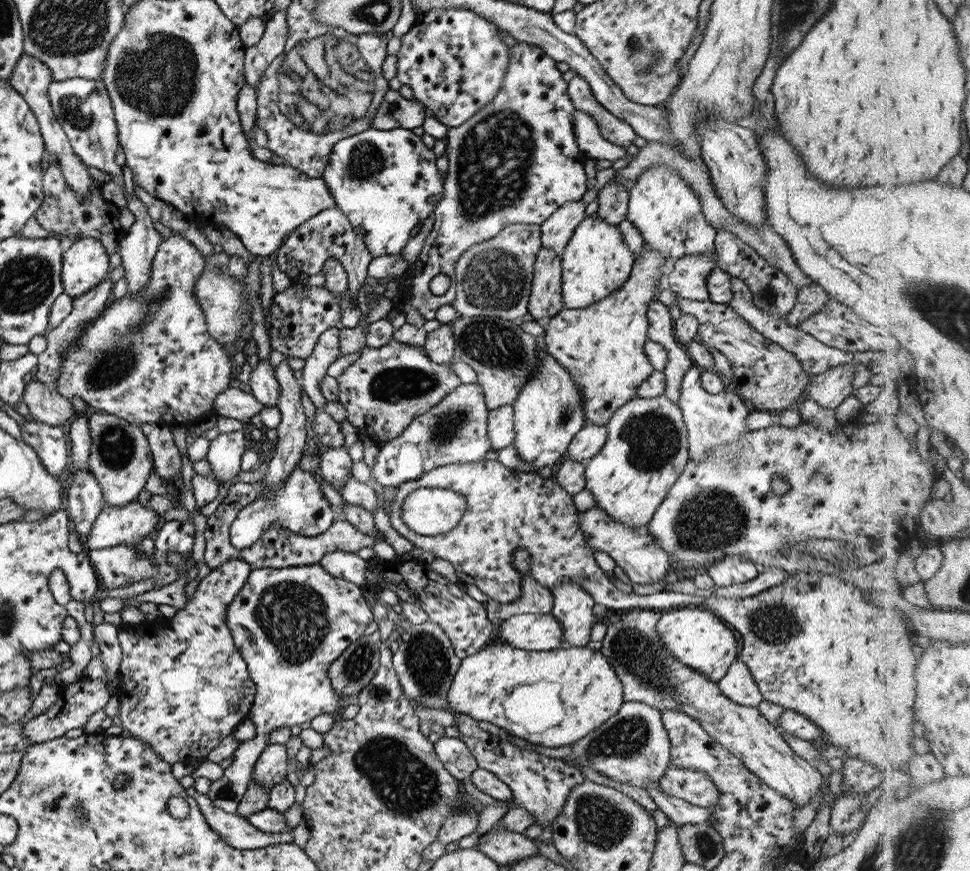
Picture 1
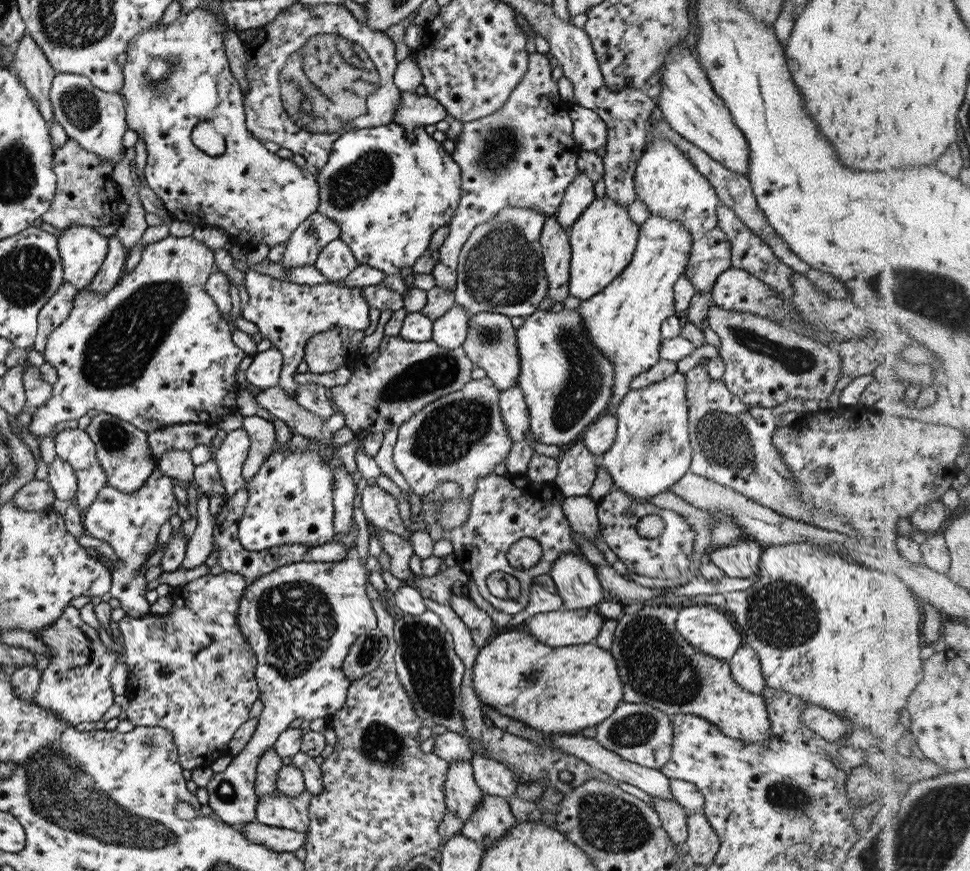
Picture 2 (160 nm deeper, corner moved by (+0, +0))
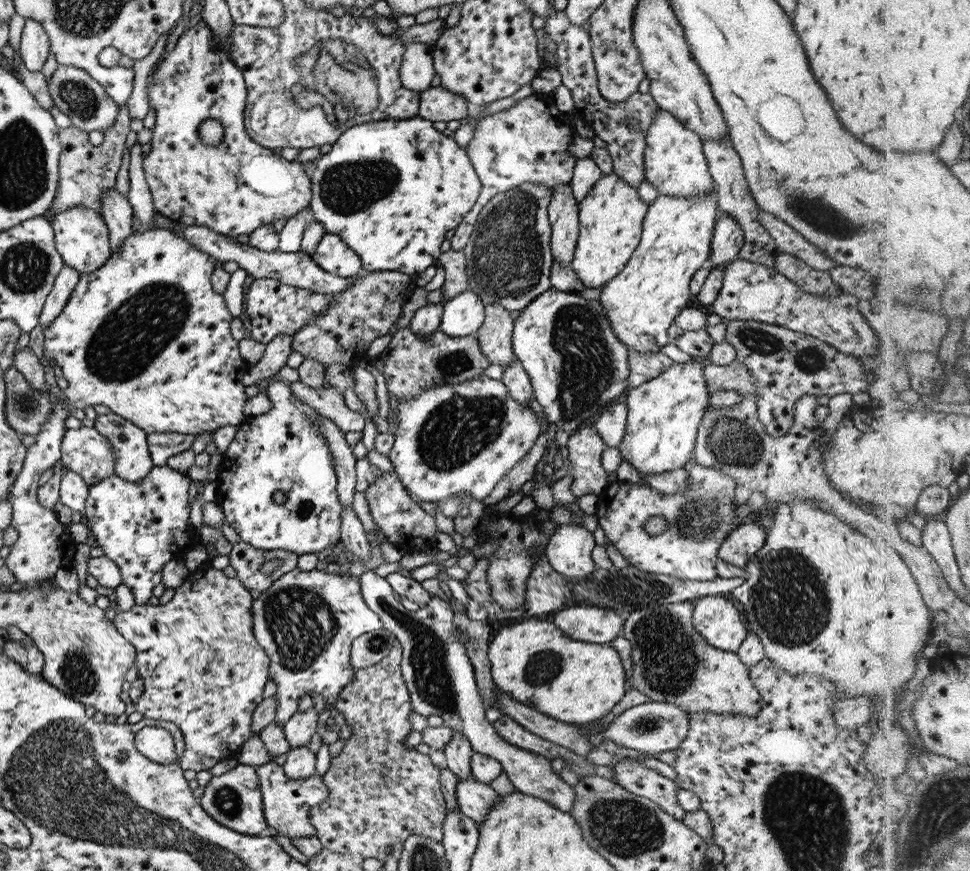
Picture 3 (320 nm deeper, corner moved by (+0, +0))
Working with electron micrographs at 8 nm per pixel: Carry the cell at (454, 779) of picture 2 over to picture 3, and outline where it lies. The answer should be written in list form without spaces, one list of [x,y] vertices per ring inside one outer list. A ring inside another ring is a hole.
[[[452,730],[450,741],[442,748],[442,752],[445,756],[445,767],[458,780],[471,776],[469,760],[472,748],[461,731]]]

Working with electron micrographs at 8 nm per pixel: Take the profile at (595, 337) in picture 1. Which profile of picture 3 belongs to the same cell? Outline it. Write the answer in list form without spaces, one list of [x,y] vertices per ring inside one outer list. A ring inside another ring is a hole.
[[[714,191],[702,197],[657,195],[650,203],[641,224],[638,245],[617,276],[603,286],[597,299],[617,340],[620,340],[628,351],[634,350],[640,353],[657,352],[661,346],[671,341],[667,336],[667,327],[673,323],[675,315],[685,308],[689,300],[689,281],[710,256],[713,224],[718,218]]]

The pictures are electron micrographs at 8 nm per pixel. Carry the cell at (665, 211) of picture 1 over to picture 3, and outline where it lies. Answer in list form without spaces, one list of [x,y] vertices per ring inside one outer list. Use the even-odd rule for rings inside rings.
[[[657,108],[647,127],[644,142],[643,180],[653,186],[658,195],[702,197],[714,191],[700,138],[670,112]]]

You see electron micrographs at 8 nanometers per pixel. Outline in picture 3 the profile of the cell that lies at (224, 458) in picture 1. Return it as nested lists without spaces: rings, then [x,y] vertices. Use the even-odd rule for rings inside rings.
[[[280,379],[270,381],[265,390],[271,407],[267,412],[248,417],[237,427],[232,441],[222,453],[217,467],[216,494],[224,519],[241,541],[260,551],[285,550],[297,555],[317,553],[340,538],[342,506],[336,495],[336,476],[326,438],[311,426],[318,413],[302,403]],[[283,492],[285,502],[273,503],[271,494]]]

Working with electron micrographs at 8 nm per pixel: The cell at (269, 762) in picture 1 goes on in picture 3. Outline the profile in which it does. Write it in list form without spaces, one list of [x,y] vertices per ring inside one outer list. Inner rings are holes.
[[[311,706],[305,712],[295,712],[283,724],[283,734],[287,739],[289,749],[300,747],[307,744],[313,733],[316,732],[317,725],[322,716],[317,715],[317,708]]]

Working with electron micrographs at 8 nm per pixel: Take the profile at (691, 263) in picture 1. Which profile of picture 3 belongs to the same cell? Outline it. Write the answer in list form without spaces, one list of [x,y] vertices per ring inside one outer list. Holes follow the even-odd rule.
[[[718,214],[713,224],[713,234],[710,244],[710,256],[713,268],[727,266],[738,256],[738,250],[743,244],[743,231],[735,220],[727,214]]]

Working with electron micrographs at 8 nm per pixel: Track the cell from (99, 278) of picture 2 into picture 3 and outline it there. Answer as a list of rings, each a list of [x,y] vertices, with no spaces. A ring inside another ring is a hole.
[[[115,188],[105,190],[101,196],[101,213],[103,222],[107,226],[111,255],[118,251],[122,240],[131,232],[132,208],[125,196],[121,196]]]

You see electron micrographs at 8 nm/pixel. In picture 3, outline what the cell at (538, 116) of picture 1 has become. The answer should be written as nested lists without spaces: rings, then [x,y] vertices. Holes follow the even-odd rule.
[[[534,91],[502,111],[481,117],[477,121],[473,139],[465,148],[465,156],[471,162],[481,191],[473,207],[453,229],[450,249],[464,248],[479,212],[495,194],[517,188],[519,184],[537,184],[549,188],[553,194],[555,186],[569,183],[576,162],[569,155],[573,136],[570,117],[555,107],[551,95],[539,95]]]

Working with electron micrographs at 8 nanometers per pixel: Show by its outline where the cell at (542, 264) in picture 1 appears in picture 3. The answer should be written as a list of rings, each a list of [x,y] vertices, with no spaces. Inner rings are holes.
[[[559,184],[547,206],[547,220],[551,228],[551,254],[553,261],[562,265],[569,265],[575,250],[578,237],[579,206],[576,198],[571,194],[571,186]]]

